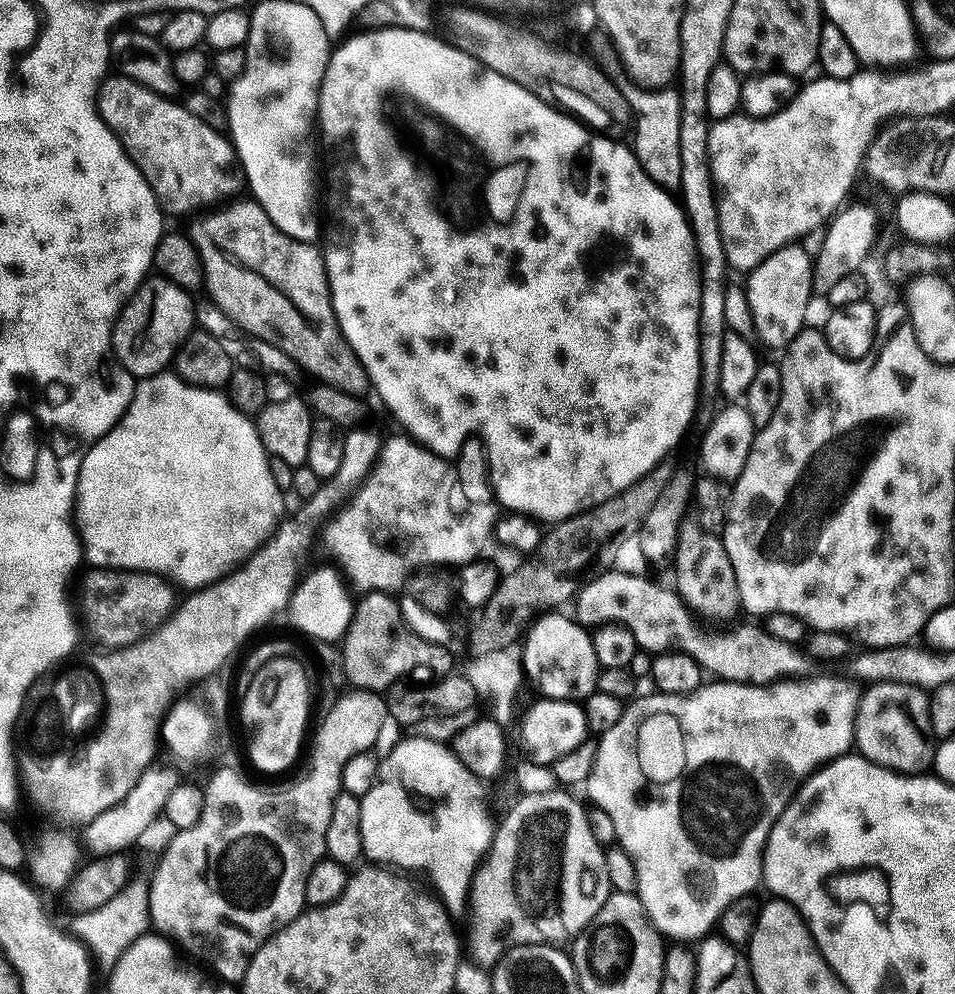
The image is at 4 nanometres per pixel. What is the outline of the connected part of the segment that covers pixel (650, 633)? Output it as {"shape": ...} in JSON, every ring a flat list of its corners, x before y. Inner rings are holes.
{"shape":[[609,570,594,577,593,580,582,585,579,592,576,593,574,619,579,624,583,624,585,628,595,630,604,624,620,624,626,630,630,630,639,651,655,654,677,648,679,651,690,654,690,658,694,658,694,662,698,662,705,673,712,675,713,672,713,677,732,680,735,684,775,684,778,680,807,676,813,671,813,661,803,647,790,642,782,642,782,638,774,638,774,634,767,632,759,623,733,623,728,626,733,626,733,628,728,628,725,632,716,632,711,636,703,628,705,625,697,619,692,609,681,600,679,592,671,587,663,588,662,585,655,584,654,581,647,580,644,576,635,576,632,572,616,571]]}

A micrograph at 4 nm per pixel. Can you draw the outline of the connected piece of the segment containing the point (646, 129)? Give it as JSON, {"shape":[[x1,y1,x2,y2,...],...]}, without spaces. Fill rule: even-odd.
{"shape":[[631,81,621,83,621,92,626,98,629,111,634,117,636,134,630,147,638,158,650,179,662,189,674,192,681,182,681,155,679,153,679,135,681,129,681,98,677,87,669,86,662,89,645,89,633,86]]}

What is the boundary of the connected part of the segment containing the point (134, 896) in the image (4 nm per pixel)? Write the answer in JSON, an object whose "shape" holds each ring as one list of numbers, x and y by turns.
{"shape":[[131,879,110,901,92,911,77,913,72,919,70,930,73,936,83,941,99,969,110,970,125,950,151,927,148,883,143,879]]}

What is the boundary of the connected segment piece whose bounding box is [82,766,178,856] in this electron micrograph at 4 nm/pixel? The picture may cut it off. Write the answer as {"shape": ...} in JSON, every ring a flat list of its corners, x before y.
{"shape":[[159,766,147,768,142,774,142,778,138,778,134,790,130,790,130,794,126,794,126,798,122,798,122,802,118,802,110,810,98,814,91,822,83,825,83,847,89,853,92,851,92,854,96,856,110,856,128,850,124,848,130,847,156,819,158,821,161,819,166,806,166,798,170,798,177,783,178,776,174,769,159,768]]}

